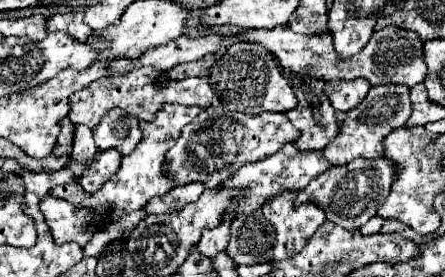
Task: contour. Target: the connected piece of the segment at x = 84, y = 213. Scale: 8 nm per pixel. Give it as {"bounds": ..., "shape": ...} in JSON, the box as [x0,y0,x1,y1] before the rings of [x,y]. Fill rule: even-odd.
{"bounds":[39,194,105,246],"shape":[[[47,194],[41,200],[39,208],[57,244],[65,244],[73,240],[85,246],[99,230],[99,224],[103,226],[105,222],[105,214],[97,214],[97,210],[87,210],[87,208],[75,208],[67,200],[55,198],[51,194]],[[89,216],[95,216],[95,218],[87,220]]]}

